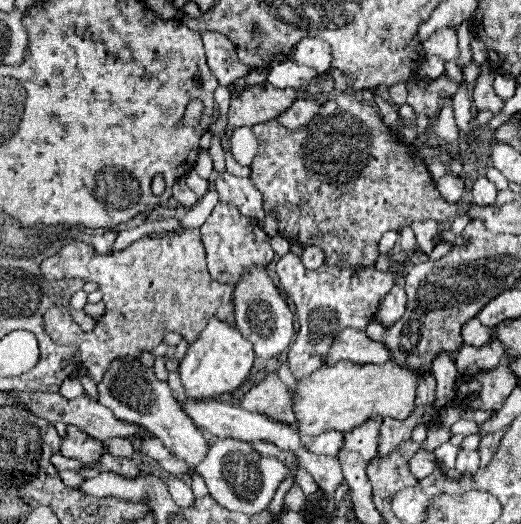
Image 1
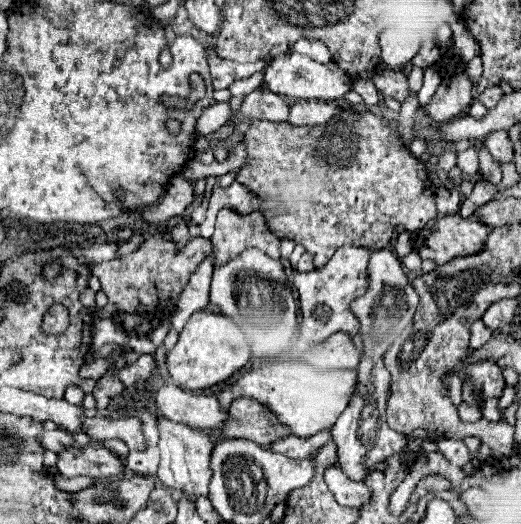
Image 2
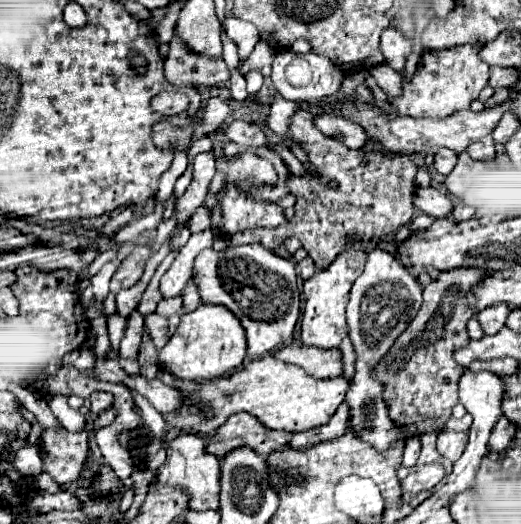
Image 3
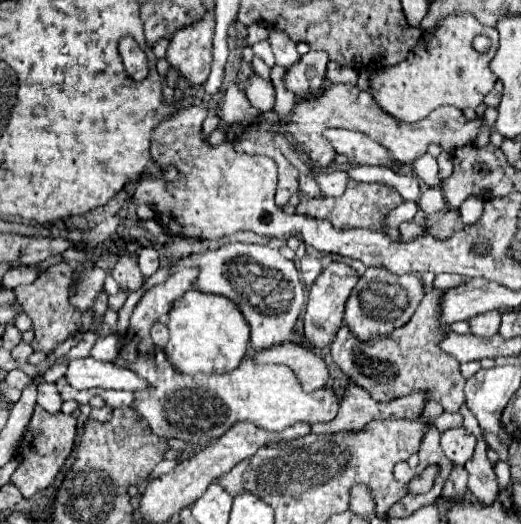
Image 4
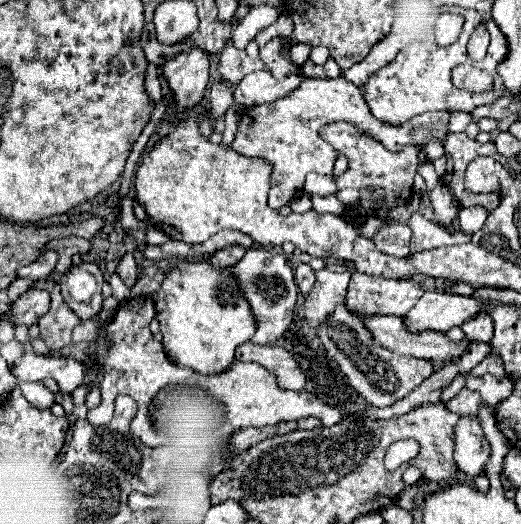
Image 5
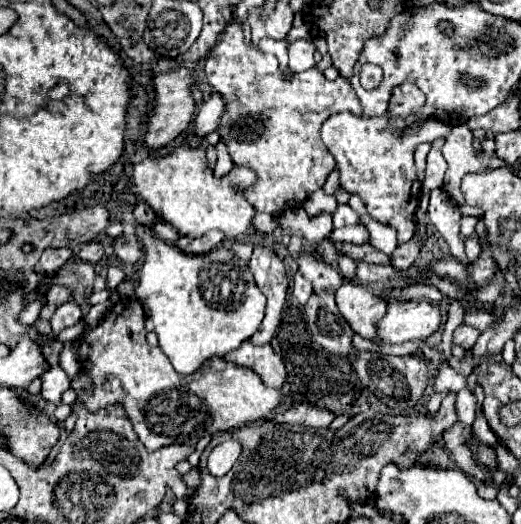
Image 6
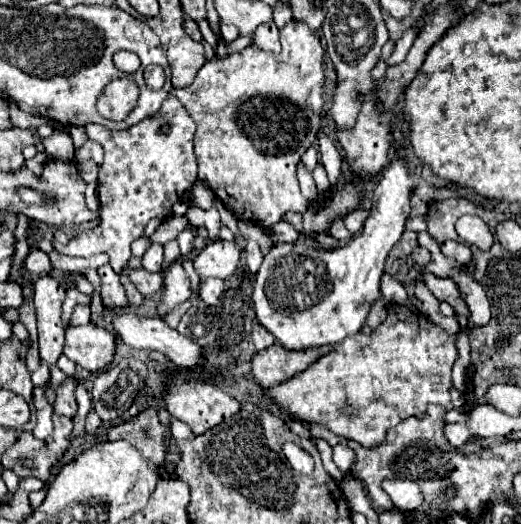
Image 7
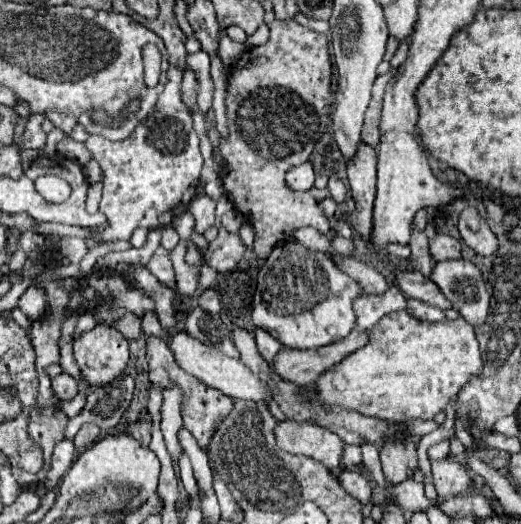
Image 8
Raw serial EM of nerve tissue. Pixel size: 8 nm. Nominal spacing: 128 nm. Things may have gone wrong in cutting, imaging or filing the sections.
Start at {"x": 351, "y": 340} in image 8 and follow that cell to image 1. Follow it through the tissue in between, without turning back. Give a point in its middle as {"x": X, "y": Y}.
{"x": 354, "y": 346}

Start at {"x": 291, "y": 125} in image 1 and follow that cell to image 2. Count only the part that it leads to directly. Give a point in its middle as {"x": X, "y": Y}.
{"x": 305, "y": 113}

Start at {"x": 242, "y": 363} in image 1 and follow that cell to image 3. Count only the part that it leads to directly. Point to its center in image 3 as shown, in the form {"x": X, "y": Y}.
{"x": 210, "y": 342}

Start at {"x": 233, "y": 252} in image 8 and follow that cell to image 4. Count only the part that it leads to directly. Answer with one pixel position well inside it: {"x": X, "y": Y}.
{"x": 326, "y": 300}

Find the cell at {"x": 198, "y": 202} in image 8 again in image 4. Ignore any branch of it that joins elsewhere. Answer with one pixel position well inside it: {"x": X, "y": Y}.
{"x": 382, "y": 302}

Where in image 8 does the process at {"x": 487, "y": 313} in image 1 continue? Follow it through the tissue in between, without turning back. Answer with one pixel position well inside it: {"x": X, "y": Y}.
{"x": 101, "y": 353}

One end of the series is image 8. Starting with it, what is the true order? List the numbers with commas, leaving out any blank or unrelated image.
8, 7, 6, 5, 4, 3, 2, 1

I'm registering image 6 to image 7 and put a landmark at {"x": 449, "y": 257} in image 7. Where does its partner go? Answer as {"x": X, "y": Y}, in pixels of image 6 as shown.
{"x": 71, "y": 257}

